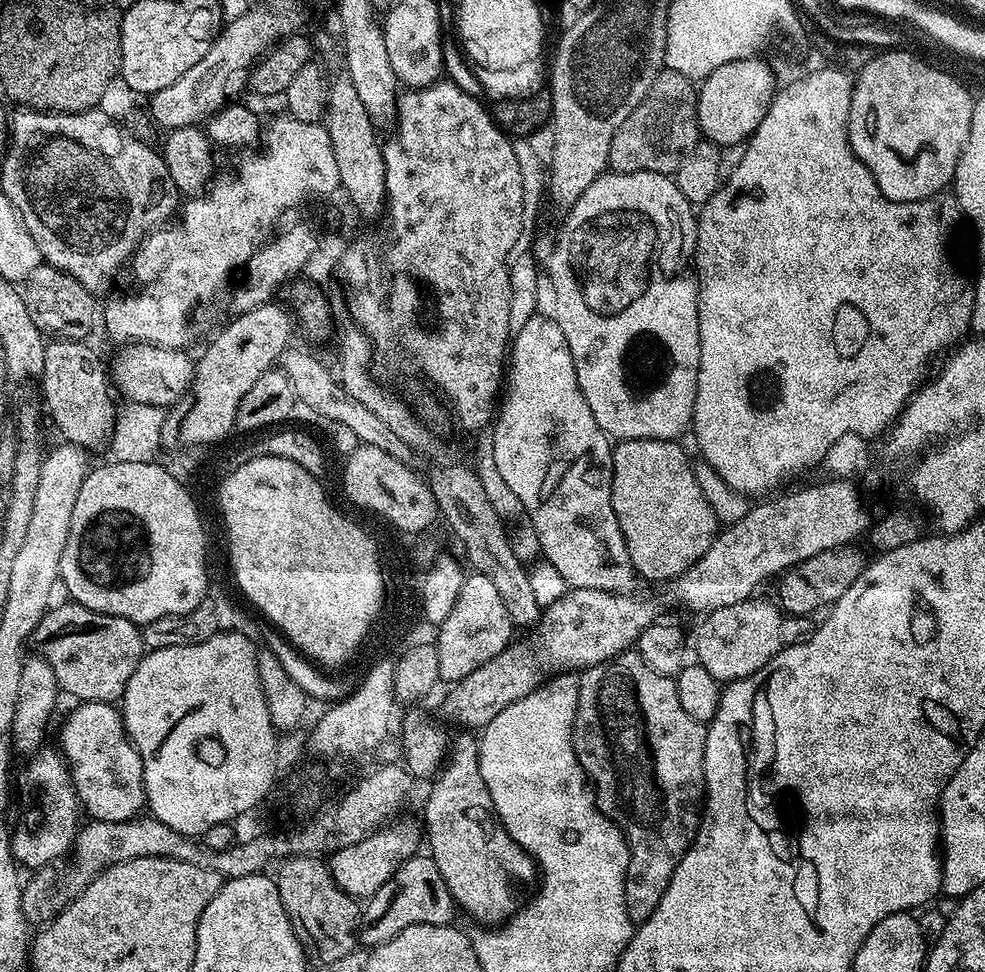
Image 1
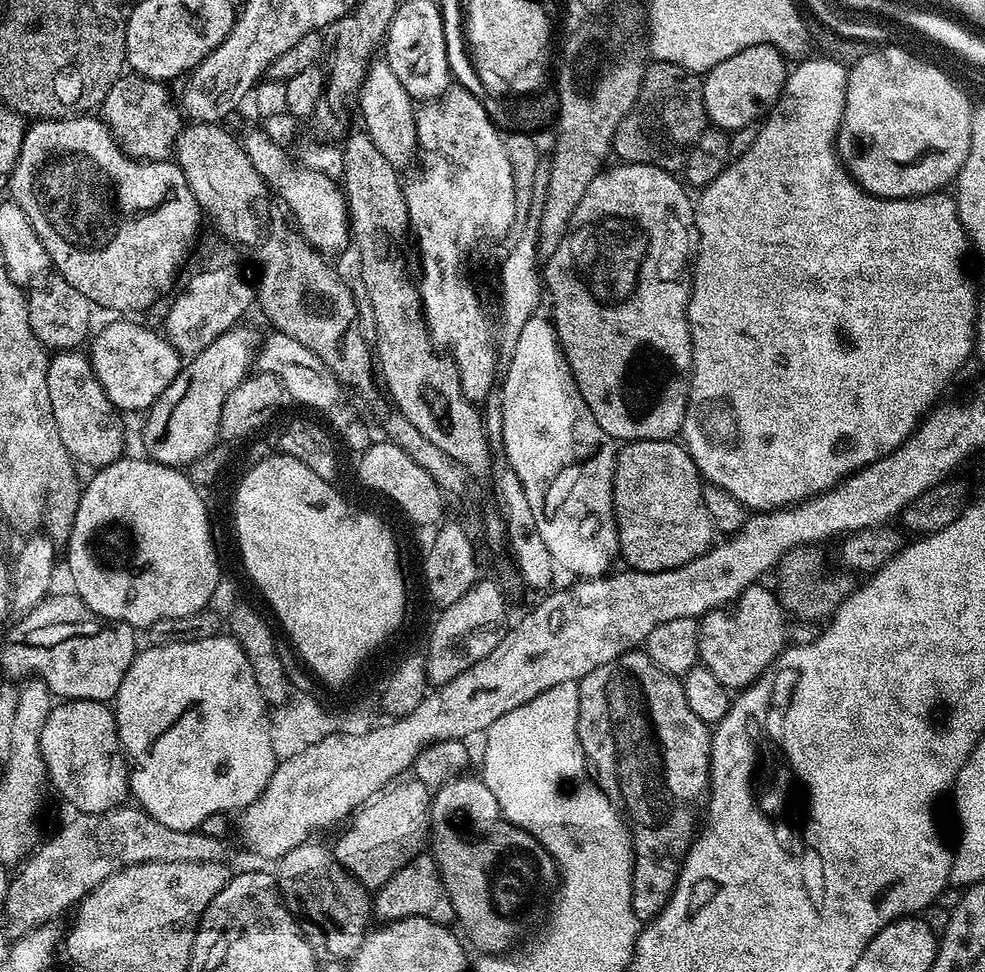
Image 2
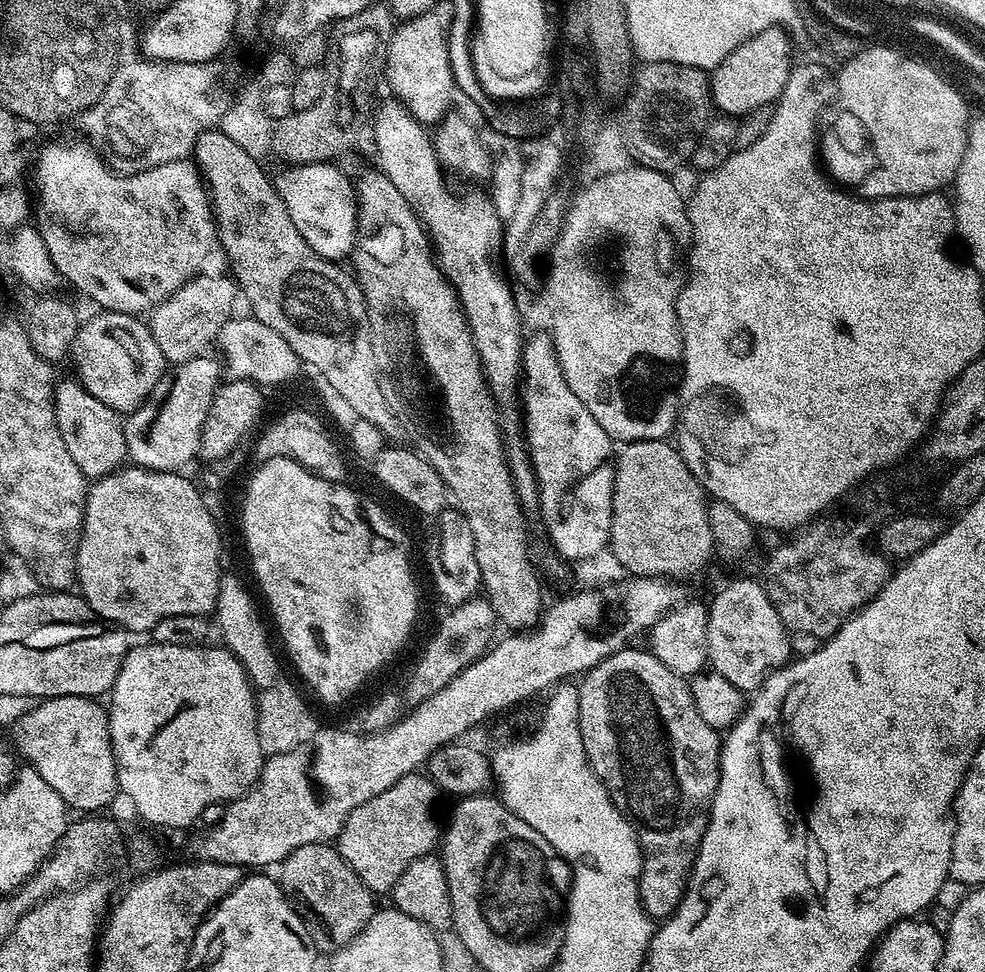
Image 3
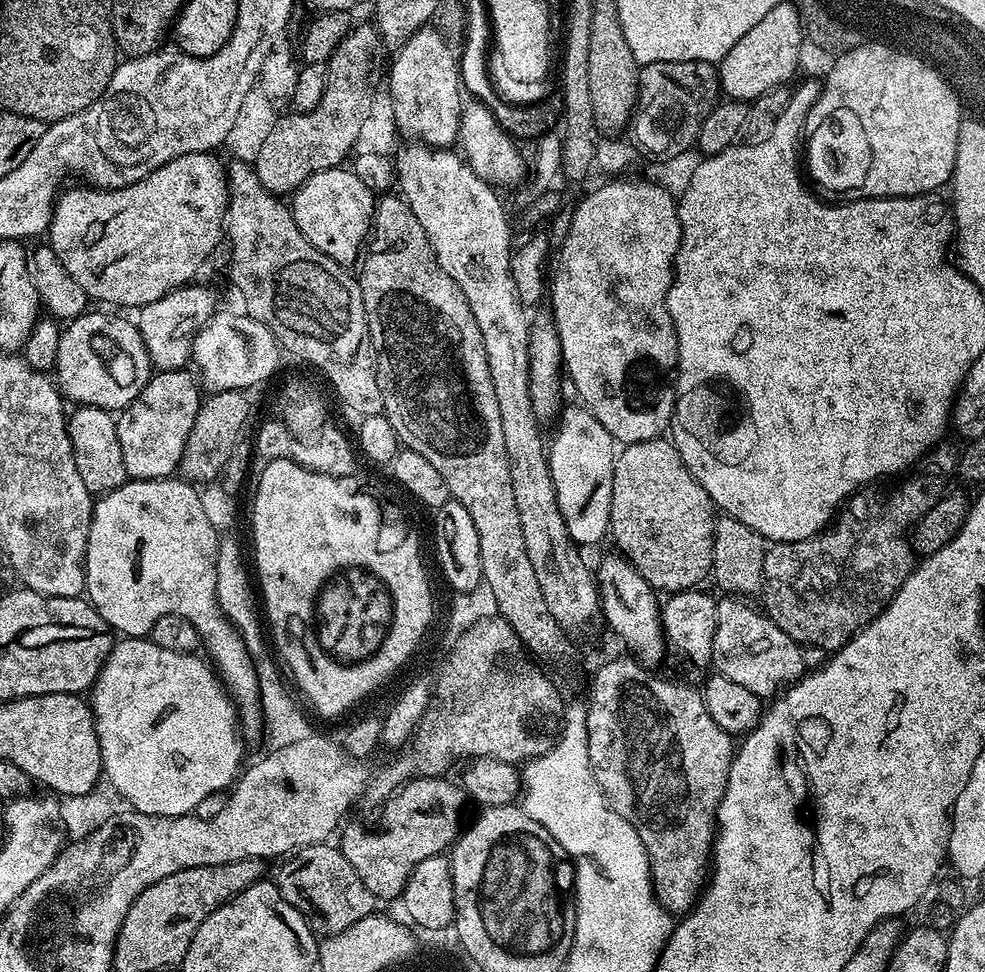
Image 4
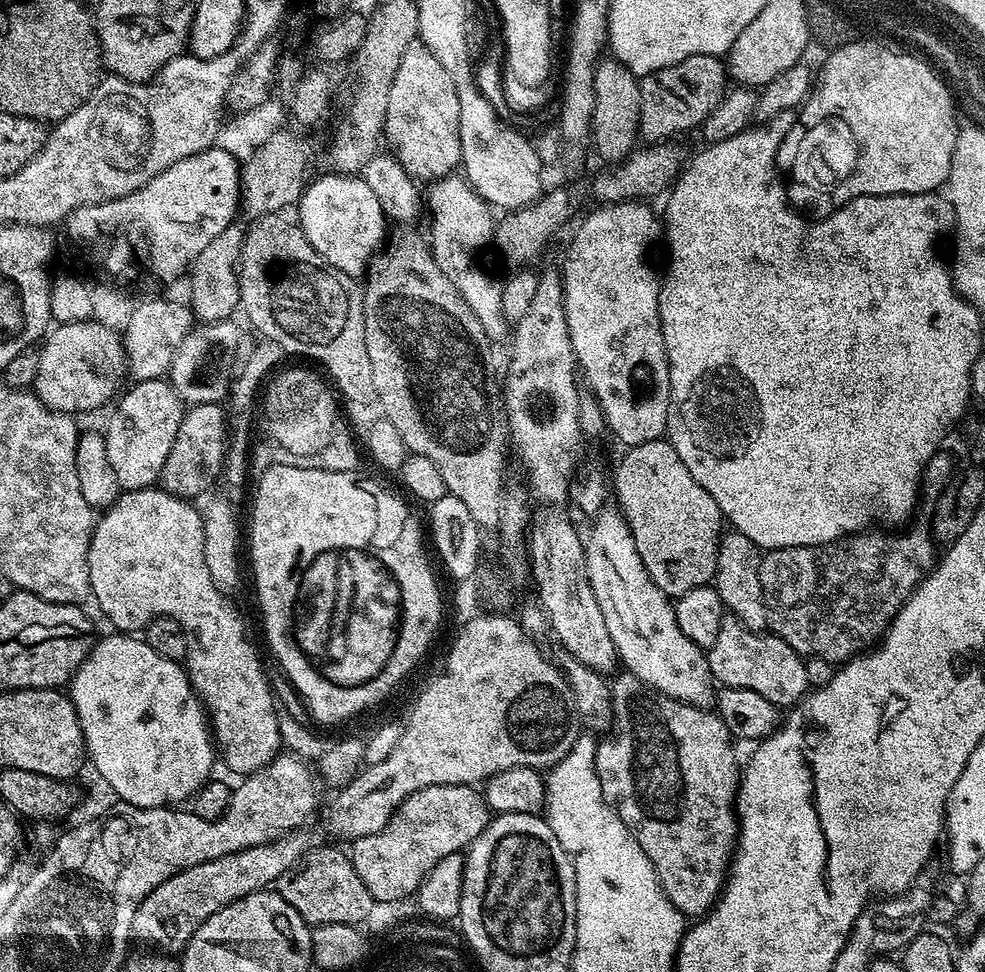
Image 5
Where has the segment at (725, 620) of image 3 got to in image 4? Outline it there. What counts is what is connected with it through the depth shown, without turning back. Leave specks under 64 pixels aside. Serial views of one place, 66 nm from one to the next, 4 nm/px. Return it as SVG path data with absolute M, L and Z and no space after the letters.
M724 598L717 603L718 626L714 630L712 664L719 675L730 678L730 682L738 682L738 686L750 690L750 694L772 698L785 686L791 685L805 675L804 648L790 639L785 632L778 630L778 626L769 618L767 612L759 607L751 608L748 604L751 603L740 598Z

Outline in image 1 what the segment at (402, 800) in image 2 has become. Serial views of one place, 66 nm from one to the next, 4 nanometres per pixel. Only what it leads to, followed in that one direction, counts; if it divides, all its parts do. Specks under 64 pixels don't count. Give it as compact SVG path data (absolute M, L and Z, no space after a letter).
M402 819L385 823L360 842L332 853L327 861L328 869L332 872L334 882L338 882L338 886L346 890L346 894L357 898L373 896L409 858L421 851L421 825L417 821L415 824L412 820Z

